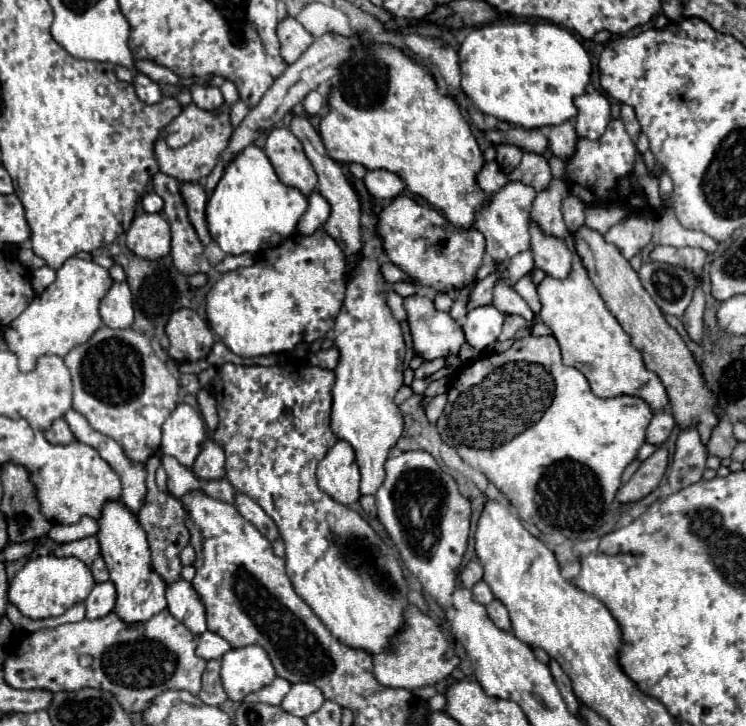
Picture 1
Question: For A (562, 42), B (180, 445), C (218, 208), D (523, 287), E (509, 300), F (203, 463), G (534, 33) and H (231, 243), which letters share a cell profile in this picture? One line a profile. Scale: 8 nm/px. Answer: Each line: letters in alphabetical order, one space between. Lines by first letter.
A G
B
C H
D
E
F

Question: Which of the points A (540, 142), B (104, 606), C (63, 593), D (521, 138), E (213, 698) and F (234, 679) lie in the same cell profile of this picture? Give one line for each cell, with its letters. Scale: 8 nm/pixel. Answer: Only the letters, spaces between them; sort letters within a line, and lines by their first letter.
A D
B
C
E
F

